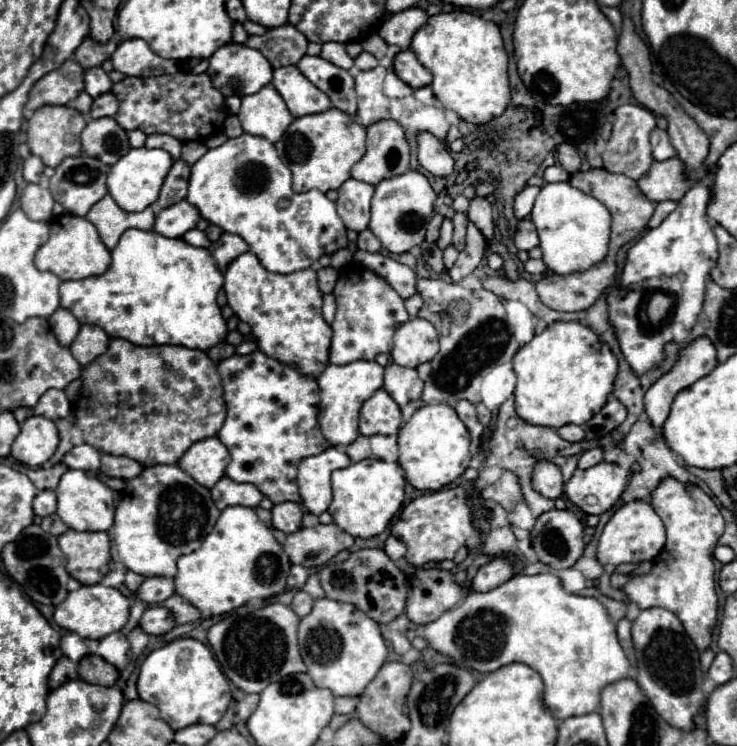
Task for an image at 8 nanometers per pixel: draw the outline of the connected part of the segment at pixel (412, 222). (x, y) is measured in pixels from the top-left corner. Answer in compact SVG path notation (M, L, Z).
M408 170L400 176L392 176L382 180L376 186L372 196L372 216L370 216L370 230L382 242L382 246L394 254L408 252L412 246L424 242L426 226L432 218L436 194L428 182L428 178L416 170Z

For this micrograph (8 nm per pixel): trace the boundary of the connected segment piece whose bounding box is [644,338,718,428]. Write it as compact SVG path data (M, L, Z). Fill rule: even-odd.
M698 338L698 340L694 340L690 346L686 346L686 348L680 352L680 358L678 358L676 366L674 366L668 374L664 374L664 376L646 392L644 412L646 412L648 420L650 420L650 424L652 424L654 428L662 428L662 424L666 422L666 418L668 418L668 414L670 414L670 406L672 406L676 394L678 394L680 390L684 390L684 388L690 388L696 380L708 376L708 374L714 370L716 364L718 364L718 362L716 362L716 348L712 346L712 342L708 342L708 338Z

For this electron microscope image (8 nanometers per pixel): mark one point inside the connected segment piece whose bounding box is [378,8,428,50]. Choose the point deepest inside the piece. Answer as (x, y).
(399, 28)

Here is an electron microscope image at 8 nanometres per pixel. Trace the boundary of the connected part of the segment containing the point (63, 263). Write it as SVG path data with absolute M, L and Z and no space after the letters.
M64 214L50 220L50 238L36 252L34 264L38 270L54 272L60 280L80 280L104 274L110 266L110 250L100 242L96 228L86 218Z

